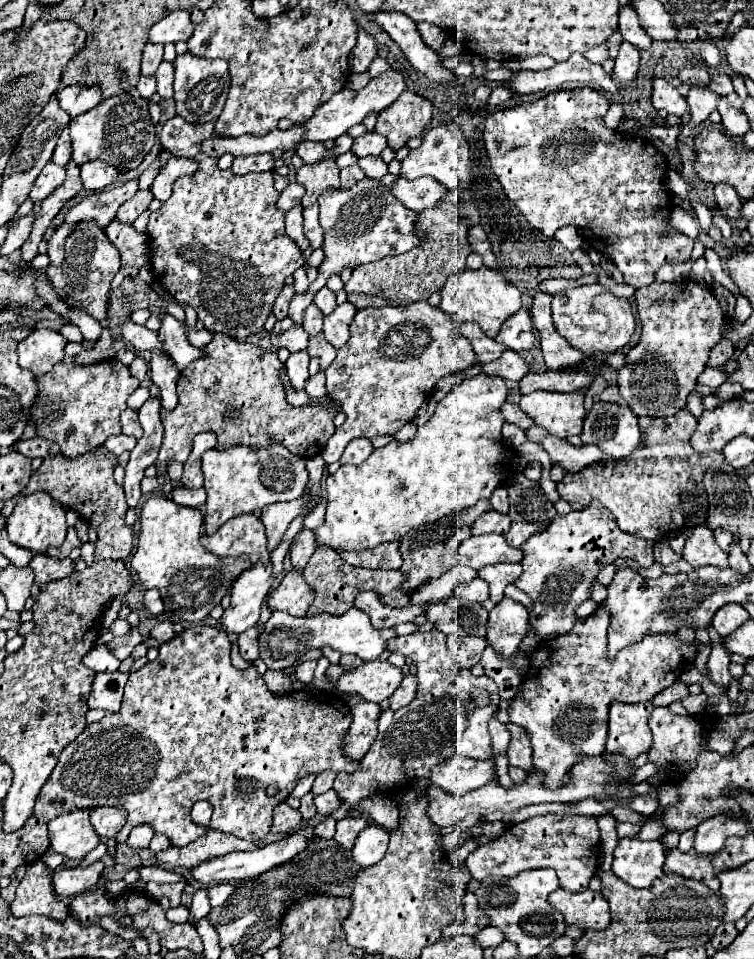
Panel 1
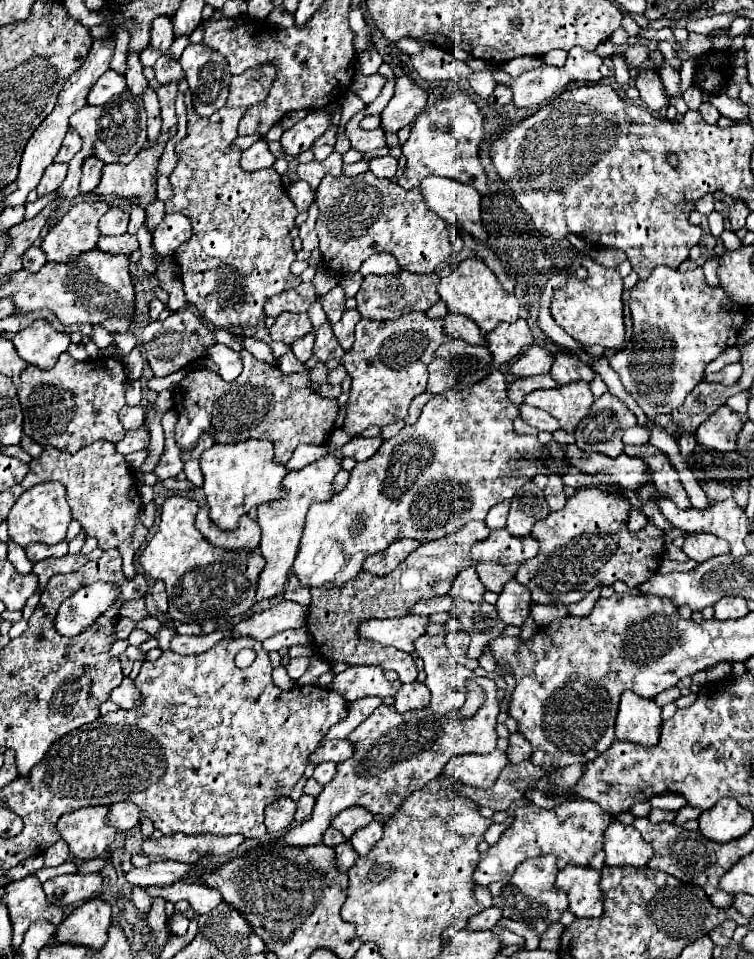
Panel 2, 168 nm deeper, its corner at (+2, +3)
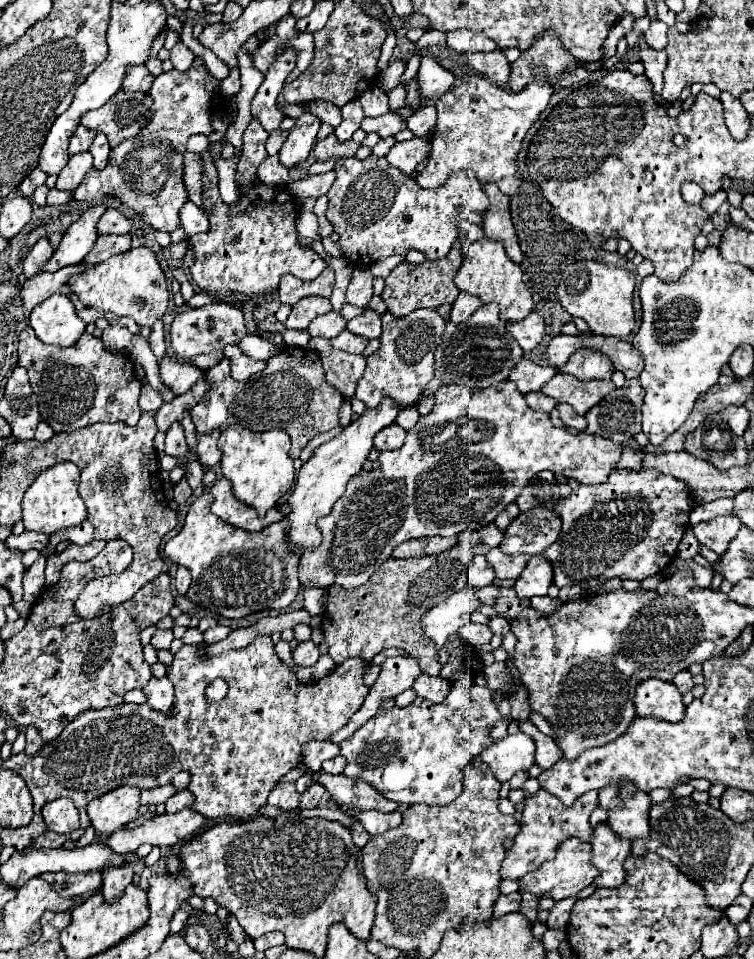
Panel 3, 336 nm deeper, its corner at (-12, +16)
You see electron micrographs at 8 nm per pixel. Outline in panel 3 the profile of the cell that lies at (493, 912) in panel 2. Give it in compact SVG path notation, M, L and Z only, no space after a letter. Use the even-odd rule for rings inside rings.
M512 892L508 896L500 896L494 902L494 918L502 918L508 912L520 910L520 892Z

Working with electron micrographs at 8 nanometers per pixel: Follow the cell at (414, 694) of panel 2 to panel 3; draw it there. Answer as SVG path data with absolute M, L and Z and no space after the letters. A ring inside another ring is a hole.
M420 674L414 682L414 692L418 698L424 698L424 700L430 700L430 702L442 702L450 690L450 684L448 680L444 680L442 676L426 676L426 674Z

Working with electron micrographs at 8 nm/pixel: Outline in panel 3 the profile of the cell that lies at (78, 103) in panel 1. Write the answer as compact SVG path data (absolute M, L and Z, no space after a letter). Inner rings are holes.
M142 64L142 66L130 66L126 68L126 76L122 78L122 90L124 92L148 92L150 86L152 86L154 78L150 76L148 68Z

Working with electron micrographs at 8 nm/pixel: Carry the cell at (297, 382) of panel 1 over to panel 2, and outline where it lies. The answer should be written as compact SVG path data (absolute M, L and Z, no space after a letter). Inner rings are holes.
M310 331L308 335L304 335L304 337L300 337L300 339L296 339L296 341L292 343L292 353L294 353L302 363L312 357L314 339L316 339L316 335L314 335L314 331Z

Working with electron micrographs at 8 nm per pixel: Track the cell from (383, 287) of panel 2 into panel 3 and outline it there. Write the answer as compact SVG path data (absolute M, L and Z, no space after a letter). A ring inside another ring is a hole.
M455 242L448 255L443 259L426 260L416 266L412 266L408 262L400 262L386 278L384 290L380 294L388 312L392 312L394 316L406 316L418 308L436 310L442 304L452 304L460 292L458 286L454 284L454 276L459 270L462 260L461 243Z

